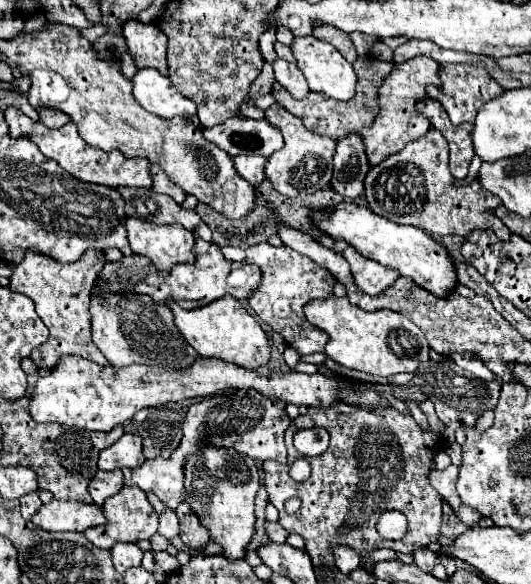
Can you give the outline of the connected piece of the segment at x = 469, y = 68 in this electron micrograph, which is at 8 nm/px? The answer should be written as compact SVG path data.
M442 63L440 65L440 79L442 85L428 85L426 87L426 95L440 101L442 107L446 109L446 113L450 115L450 121L454 125L460 123L474 123L478 109L488 103L488 99L494 99L498 95L504 93L502 87L498 87L498 83L494 83L494 79L490 79L490 75L486 75L486 67L478 67L478 63L470 65L470 63Z

